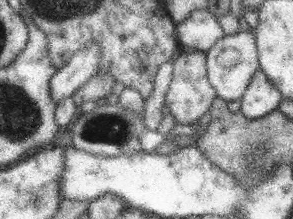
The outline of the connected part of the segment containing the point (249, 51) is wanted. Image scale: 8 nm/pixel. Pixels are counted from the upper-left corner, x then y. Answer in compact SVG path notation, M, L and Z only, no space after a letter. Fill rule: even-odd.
M245 30L225 35L205 52L205 56L207 78L217 97L227 102L240 101L252 76L260 67L255 35Z

